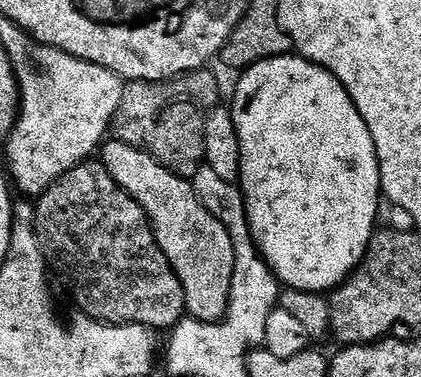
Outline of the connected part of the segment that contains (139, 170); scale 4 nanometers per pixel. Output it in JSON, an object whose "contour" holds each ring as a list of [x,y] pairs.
{"contour":[[[109,139],[102,144],[99,150],[99,160],[103,167],[143,207],[147,219],[153,228],[155,239],[161,248],[161,254],[171,263],[179,283],[183,287],[185,296],[185,312],[188,316],[197,321],[220,321],[224,317],[229,306],[229,296],[231,295],[231,275],[235,275],[235,247],[231,247],[231,235],[227,235],[227,227],[199,203],[195,195],[192,184],[186,178],[175,175],[167,167],[163,167],[151,155],[131,147],[127,143],[116,139]]]}

